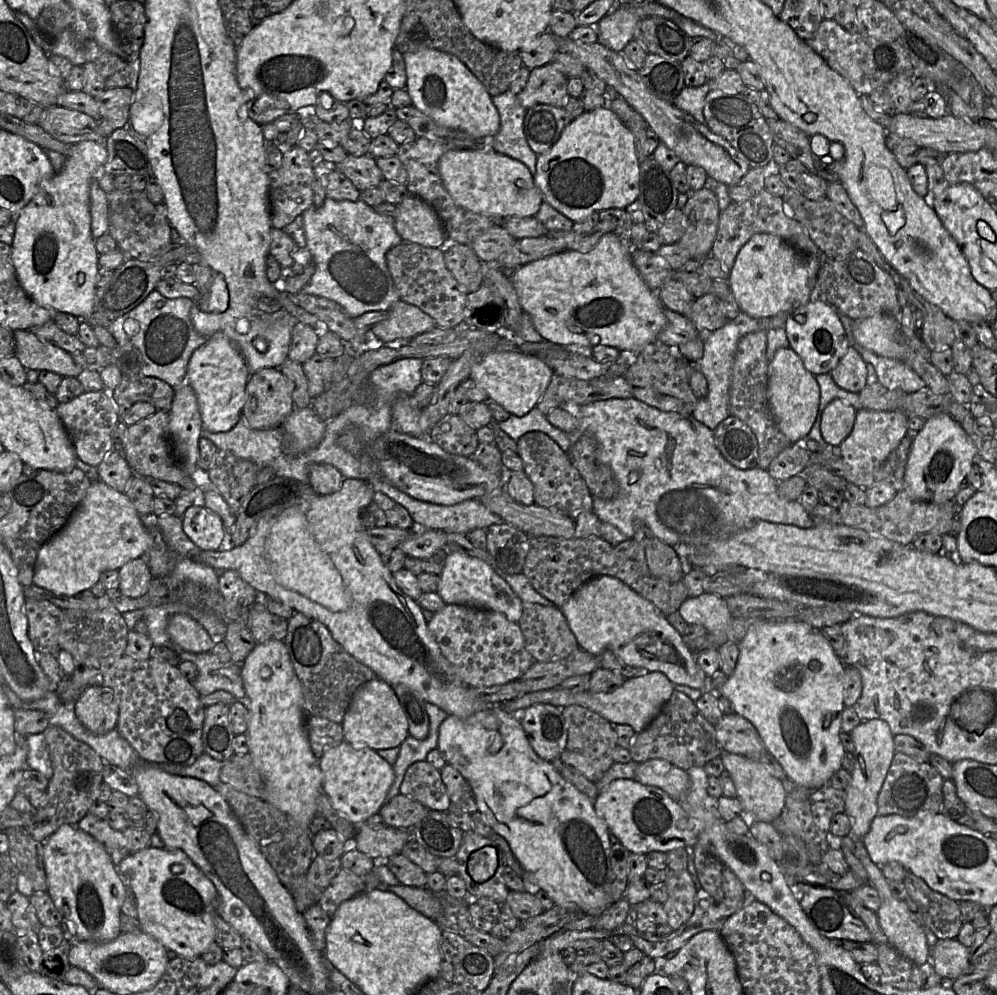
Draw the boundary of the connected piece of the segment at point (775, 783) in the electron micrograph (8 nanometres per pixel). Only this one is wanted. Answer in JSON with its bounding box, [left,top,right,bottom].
[719,752,787,824]

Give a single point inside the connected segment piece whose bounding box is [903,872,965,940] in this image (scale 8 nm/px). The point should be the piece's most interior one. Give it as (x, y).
(942, 915)

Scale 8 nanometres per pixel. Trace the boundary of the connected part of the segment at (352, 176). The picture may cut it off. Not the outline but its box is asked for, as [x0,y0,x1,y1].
[337,154,383,192]

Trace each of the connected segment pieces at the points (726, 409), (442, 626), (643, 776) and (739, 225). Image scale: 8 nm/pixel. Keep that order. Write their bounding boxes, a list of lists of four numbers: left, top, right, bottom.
[[692,312,769,430],[427,604,535,687],[634,759,690,799],[710,188,821,270]]

